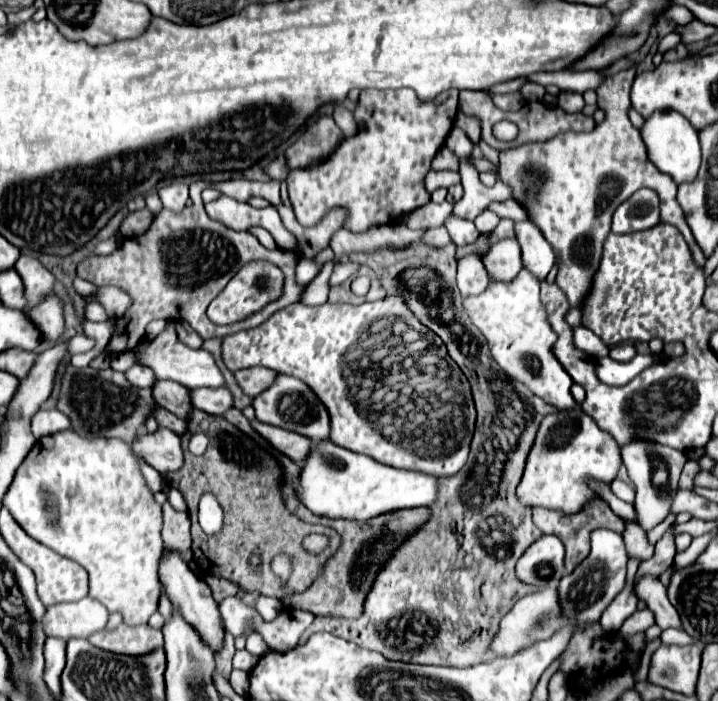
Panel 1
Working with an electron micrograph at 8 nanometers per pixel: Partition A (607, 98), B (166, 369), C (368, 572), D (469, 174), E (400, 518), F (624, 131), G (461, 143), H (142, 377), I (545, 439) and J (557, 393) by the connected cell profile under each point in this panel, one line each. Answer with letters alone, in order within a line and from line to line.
A F
B
C E
D
G
H
I
J

